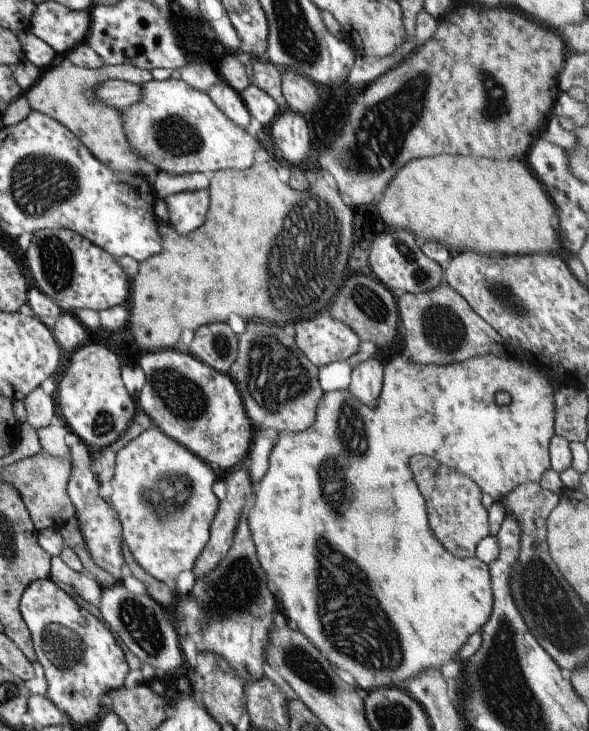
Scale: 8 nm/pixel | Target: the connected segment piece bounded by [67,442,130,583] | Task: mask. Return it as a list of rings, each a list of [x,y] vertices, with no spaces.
[[[84,442],[73,445],[71,453],[71,475],[67,493],[73,504],[76,520],[91,559],[108,574],[112,574],[119,583],[130,576],[125,554],[123,553],[123,526],[115,508],[98,495],[100,482],[90,461],[90,454]]]

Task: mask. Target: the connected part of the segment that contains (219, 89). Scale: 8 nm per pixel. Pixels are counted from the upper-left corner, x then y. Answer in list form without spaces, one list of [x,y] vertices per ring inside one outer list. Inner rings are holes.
[[[220,78],[207,90],[214,104],[222,112],[233,120],[233,123],[239,124],[247,130],[252,115],[248,112],[241,94],[234,90],[226,81]]]

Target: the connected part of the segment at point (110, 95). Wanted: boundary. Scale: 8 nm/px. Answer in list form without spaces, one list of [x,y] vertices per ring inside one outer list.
[[[129,78],[106,81],[95,89],[95,95],[109,105],[125,109],[141,101],[143,86],[133,83]]]

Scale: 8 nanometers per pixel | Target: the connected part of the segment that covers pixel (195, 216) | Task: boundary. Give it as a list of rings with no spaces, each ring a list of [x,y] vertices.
[[[209,190],[184,191],[166,198],[169,222],[176,232],[188,234],[204,224],[209,211]]]

